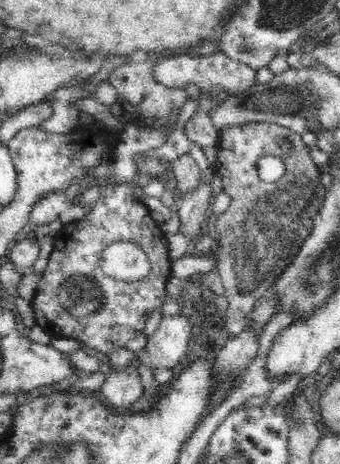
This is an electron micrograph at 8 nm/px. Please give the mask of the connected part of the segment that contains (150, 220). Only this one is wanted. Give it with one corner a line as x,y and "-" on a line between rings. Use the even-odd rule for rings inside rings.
125,182
103,183
99,193
96,202
91,205
92,210
86,216
55,228
54,244
47,269
37,282
30,306
35,314
36,323
43,331
52,337
76,339
82,343
84,349
105,359
111,353
115,353
119,347
125,347
131,339
141,335
147,319
166,301
168,294
165,285
171,278
171,260
166,234
159,228
160,220
133,194
-
112,241
132,241
142,247
151,265
150,274
143,281
128,283
104,276
99,262
102,251

